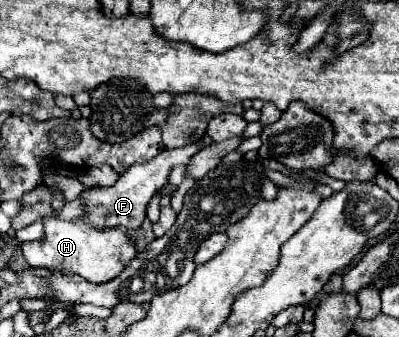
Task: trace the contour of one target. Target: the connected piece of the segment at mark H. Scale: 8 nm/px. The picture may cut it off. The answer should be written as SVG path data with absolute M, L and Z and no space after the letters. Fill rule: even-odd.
M45 217L43 219L45 227L45 239L29 245L21 245L23 257L31 267L41 267L57 273L75 273L81 275L83 279L91 283L105 283L123 271L129 259L135 257L137 249L135 245L127 239L125 231L115 227L115 229L95 229L91 227L83 217L63 221L59 217Z

